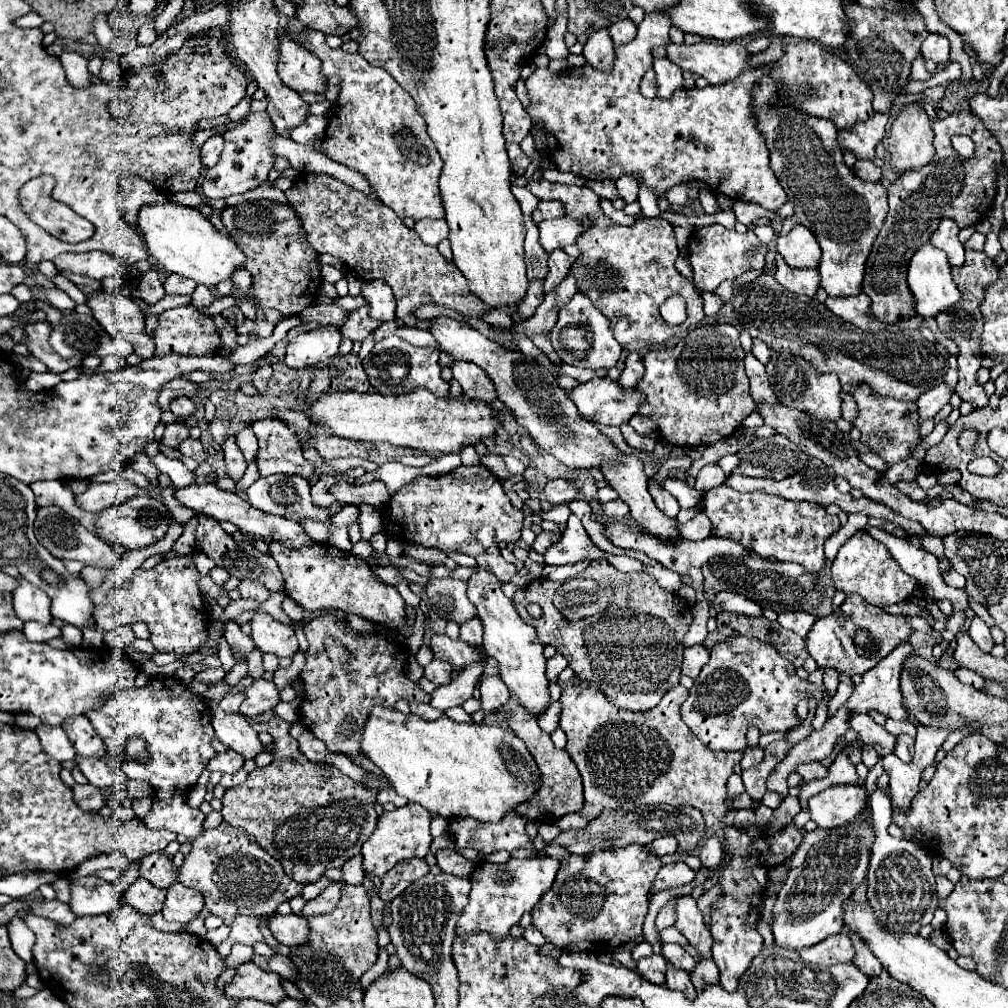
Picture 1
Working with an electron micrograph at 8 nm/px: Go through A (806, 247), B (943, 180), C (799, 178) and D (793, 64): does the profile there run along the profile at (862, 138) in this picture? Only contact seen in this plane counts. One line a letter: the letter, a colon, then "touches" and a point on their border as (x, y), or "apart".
A: apart
B: apart
C: touches (838, 141)
D: touches (855, 123)

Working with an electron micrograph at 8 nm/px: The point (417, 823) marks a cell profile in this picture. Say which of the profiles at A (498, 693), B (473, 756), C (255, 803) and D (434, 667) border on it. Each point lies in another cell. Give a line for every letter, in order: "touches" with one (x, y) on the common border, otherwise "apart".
A: apart
B: touches (422, 805)
C: touches (370, 835)
D: apart

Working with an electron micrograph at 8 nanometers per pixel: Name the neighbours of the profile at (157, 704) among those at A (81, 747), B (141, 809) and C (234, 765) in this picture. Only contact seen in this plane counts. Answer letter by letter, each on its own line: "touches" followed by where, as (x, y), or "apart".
A: touches (98, 734)
B: touches (151, 808)
C: touches (214, 755)

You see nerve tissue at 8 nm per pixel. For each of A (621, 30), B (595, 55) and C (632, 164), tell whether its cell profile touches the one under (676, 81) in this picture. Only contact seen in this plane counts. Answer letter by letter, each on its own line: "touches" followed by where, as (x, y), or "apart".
A: apart
B: apart
C: touches (670, 95)

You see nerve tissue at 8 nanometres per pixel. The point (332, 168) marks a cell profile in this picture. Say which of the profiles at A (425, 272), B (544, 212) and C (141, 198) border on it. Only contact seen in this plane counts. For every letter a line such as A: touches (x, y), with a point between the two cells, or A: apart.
A: touches (340, 180)
B: apart
C: apart

